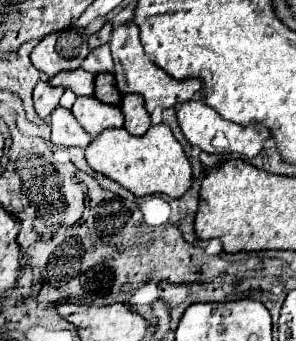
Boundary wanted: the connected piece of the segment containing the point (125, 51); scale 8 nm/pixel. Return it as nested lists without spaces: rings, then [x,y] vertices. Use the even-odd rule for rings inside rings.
[[[133,21],[119,25],[117,29],[113,29],[111,35],[111,55],[113,55],[113,63],[115,63],[115,81],[121,93],[137,93],[145,99],[145,109],[151,113],[155,107],[167,109],[167,107],[175,107],[183,101],[189,101],[199,89],[201,89],[201,81],[199,79],[173,79],[171,75],[167,75],[161,67],[157,67],[153,61],[149,61],[149,57],[145,57],[143,45],[139,41],[139,29]]]

